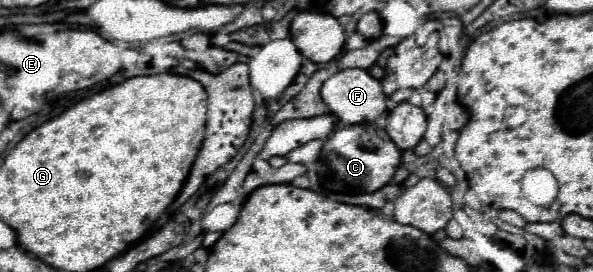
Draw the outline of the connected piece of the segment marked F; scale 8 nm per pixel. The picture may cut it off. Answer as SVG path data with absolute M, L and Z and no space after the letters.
M340 69L330 79L324 81L320 95L328 109L340 117L342 123L364 123L376 121L386 111L388 97L384 95L380 81L370 77L366 69Z

